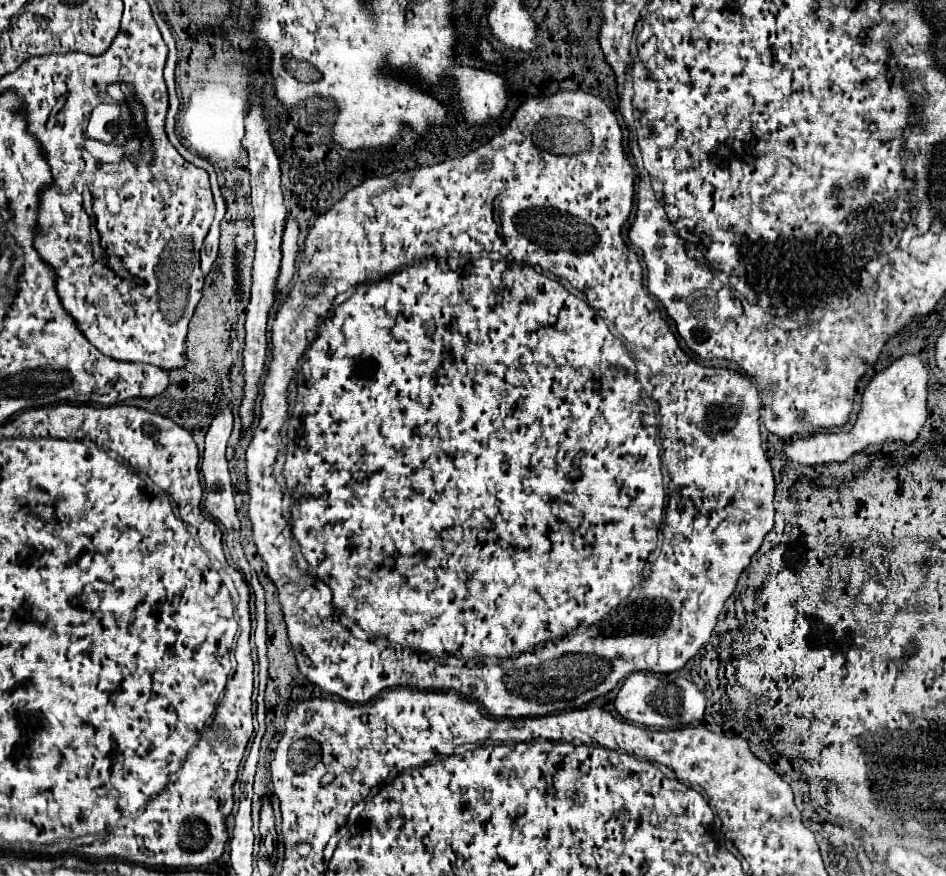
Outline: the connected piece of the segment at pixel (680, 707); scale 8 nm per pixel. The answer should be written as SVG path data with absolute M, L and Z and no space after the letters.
M632 673L620 687L614 707L626 721L632 721L650 729L682 729L694 721L702 721L706 699L696 689L696 685L686 679L668 681L652 673Z

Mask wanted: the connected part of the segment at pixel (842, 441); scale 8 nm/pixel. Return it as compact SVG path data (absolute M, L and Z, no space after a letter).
M904 355L896 359L890 367L878 371L866 385L862 395L862 409L856 417L854 427L848 433L816 433L808 439L798 439L788 445L786 457L802 465L822 465L830 461L846 461L850 455L860 453L868 445L882 445L886 441L902 441L910 445L916 441L924 421L926 421L926 383L928 371L920 357Z

